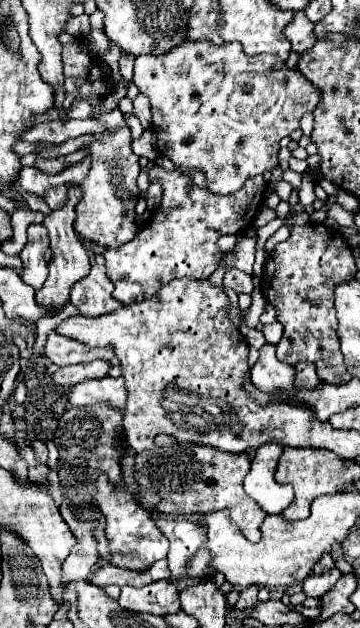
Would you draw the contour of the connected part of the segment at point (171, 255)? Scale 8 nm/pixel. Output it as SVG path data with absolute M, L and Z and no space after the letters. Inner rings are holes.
M151 167L149 177L159 177L159 181L163 185L161 207L153 213L151 221L147 221L143 225L143 229L137 231L133 241L121 245L119 249L107 249L107 253L105 253L107 275L115 285L113 297L119 299L125 305L141 303L141 301L153 297L163 285L167 285L175 277L209 279L211 273L217 269L217 261L219 261L219 253L221 253L217 249L215 241L221 235L245 231L249 227L249 223L253 221L255 211L257 211L257 203L259 203L259 199L255 195L247 195L247 187L243 187L241 191L231 193L231 195L215 195L209 189L193 185L191 179L185 173L177 171L177 169L175 171L165 171L161 167Z

